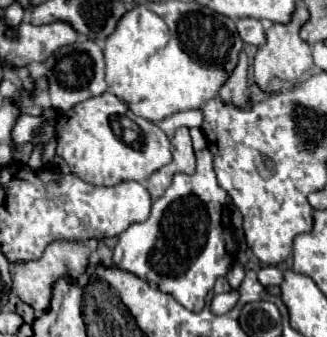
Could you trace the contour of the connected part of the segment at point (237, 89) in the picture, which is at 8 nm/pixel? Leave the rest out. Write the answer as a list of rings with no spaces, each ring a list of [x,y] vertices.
[[[241,51],[241,53],[239,53],[239,61],[237,61],[233,73],[229,75],[229,79],[225,81],[225,85],[221,87],[221,93],[219,93],[219,95],[221,95],[223,101],[233,101],[235,105],[249,105],[247,67],[249,67],[247,53]]]

